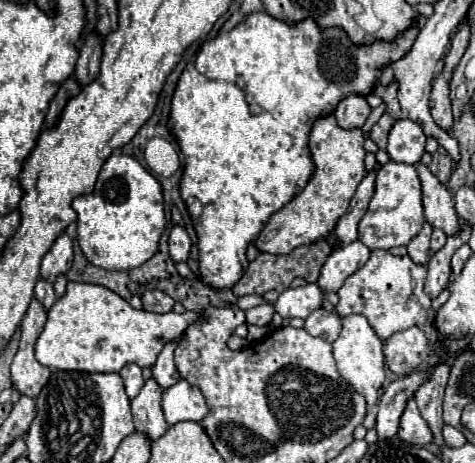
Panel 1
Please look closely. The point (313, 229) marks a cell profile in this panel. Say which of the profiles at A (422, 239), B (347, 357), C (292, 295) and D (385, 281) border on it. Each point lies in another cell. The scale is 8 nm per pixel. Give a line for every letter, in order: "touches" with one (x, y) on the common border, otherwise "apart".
A: apart
B: apart
C: apart
D: apart

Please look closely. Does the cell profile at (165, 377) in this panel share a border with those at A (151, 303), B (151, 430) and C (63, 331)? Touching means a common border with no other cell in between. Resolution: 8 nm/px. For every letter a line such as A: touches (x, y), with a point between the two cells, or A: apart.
A: apart
B: touches (157, 383)
C: touches (161, 350)

